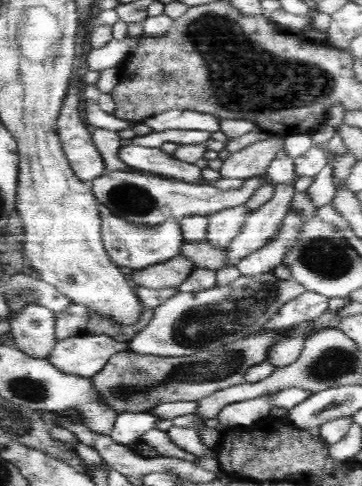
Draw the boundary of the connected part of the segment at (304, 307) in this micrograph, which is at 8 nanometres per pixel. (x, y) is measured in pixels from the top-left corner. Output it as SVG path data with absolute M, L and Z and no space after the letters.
M306 290L306 293L296 299L285 303L278 309L279 311L261 326L256 335L266 335L298 326L308 320L316 320L328 310L328 301L326 297L315 291Z

